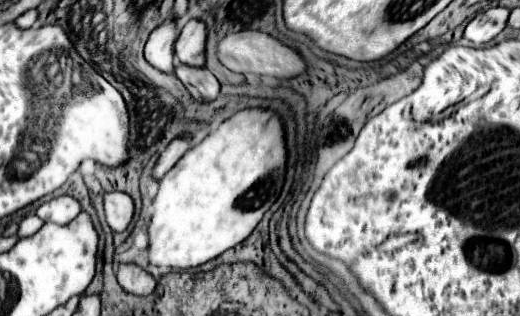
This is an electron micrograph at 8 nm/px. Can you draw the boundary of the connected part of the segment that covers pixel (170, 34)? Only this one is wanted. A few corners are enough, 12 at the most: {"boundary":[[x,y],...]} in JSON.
{"boundary":[[170,17],[146,43],[148,63],[174,71],[174,39],[180,27]]}

